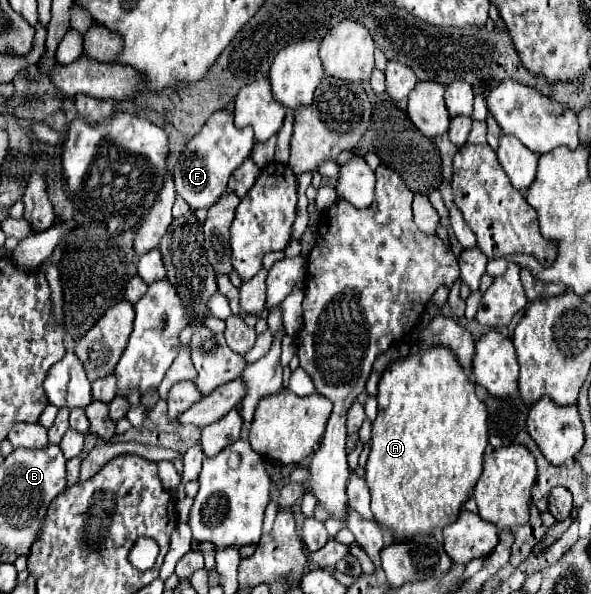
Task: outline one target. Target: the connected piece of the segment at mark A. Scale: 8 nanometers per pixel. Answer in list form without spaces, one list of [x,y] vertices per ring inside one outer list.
[[[444,346],[412,348],[406,358],[390,362],[384,370],[376,398],[378,416],[372,422],[372,444],[366,464],[374,520],[384,528],[392,528],[396,540],[452,524],[482,474],[482,456],[488,444],[486,406],[476,398],[474,384],[460,368],[456,354]]]

